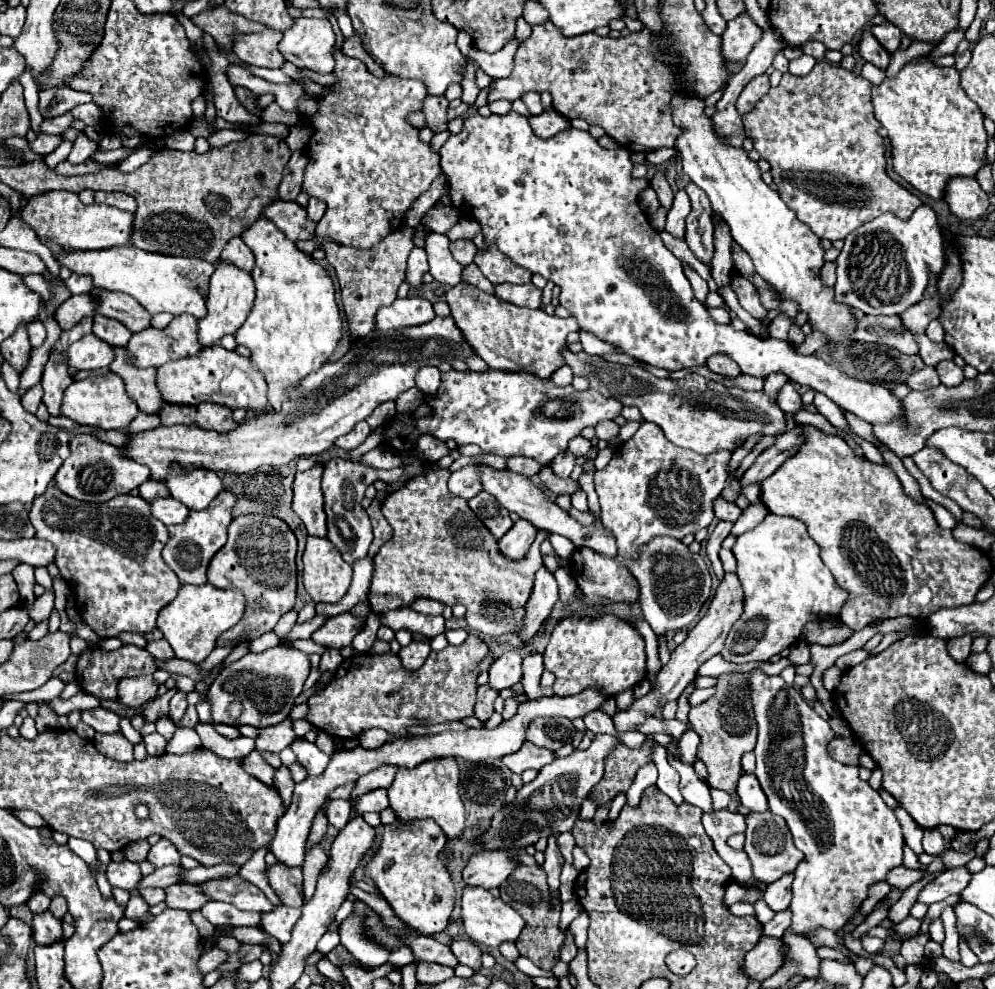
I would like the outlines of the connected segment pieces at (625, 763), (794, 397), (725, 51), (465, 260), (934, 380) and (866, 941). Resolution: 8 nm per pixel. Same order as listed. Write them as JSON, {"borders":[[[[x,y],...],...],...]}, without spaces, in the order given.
{"borders":[[[[644,742],[640,748],[628,748],[620,744],[616,746],[616,750],[612,750],[612,754],[608,754],[608,758],[604,758],[604,778],[588,794],[596,806],[614,800],[616,794],[630,788],[638,768],[652,762],[652,746],[652,742]]],[[[788,382],[788,386],[784,390],[780,390],[780,394],[776,396],[776,402],[778,406],[784,410],[784,412],[797,412],[799,410],[806,410],[812,413],[817,413],[817,409],[814,404],[804,406],[800,402],[800,394],[794,390],[794,386]]],[[[742,14],[728,22],[726,30],[722,32],[722,56],[726,62],[740,62],[746,60],[754,44],[760,40],[762,30],[752,22],[748,14]]],[[[456,240],[456,242],[450,242],[450,246],[452,246],[452,256],[458,258],[458,262],[462,266],[472,264],[472,260],[476,256],[476,246],[472,240]]],[[[924,366],[920,372],[912,374],[912,378],[906,380],[906,386],[912,390],[928,390],[938,386],[940,380],[936,376],[936,368],[934,366]]],[[[865,936],[861,942],[868,953],[879,953],[884,947],[884,941],[878,937]]]]}

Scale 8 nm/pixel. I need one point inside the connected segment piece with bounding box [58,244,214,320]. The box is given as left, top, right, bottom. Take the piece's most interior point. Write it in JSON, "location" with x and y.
{"location":[160,283]}

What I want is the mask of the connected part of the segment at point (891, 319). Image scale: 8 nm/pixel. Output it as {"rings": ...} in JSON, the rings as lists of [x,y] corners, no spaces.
{"rings":[[[864,316],[856,320],[852,340],[886,344],[904,354],[918,354],[918,344],[912,332],[902,324],[900,316]]]}

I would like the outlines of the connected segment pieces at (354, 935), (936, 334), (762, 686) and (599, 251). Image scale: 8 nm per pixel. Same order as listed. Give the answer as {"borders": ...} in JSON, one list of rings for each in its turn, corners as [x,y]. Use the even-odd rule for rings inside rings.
{"borders":[[[[350,914],[344,920],[344,924],[340,926],[340,938],[342,938],[342,946],[346,946],[346,950],[354,958],[358,958],[364,966],[372,966],[372,968],[382,966],[382,964],[386,964],[388,956],[392,954],[384,946],[380,946],[364,936],[362,916],[358,916],[358,914]]],[[[936,320],[936,322],[930,322],[928,328],[926,328],[926,336],[932,340],[932,342],[942,342],[944,340],[944,328],[942,324]]],[[[752,670],[750,684],[758,724],[758,744],[754,748],[756,778],[768,798],[768,810],[786,820],[796,848],[804,854],[804,862],[800,862],[794,872],[790,932],[802,938],[808,938],[818,928],[836,932],[848,924],[854,912],[868,898],[870,886],[884,882],[892,868],[902,866],[904,838],[900,822],[880,794],[872,790],[868,782],[858,778],[856,766],[846,766],[830,758],[828,742],[836,734],[828,720],[820,718],[798,690],[786,690],[786,682],[780,676],[766,676],[760,670]]],[[[508,112],[504,116],[472,116],[472,118],[466,118],[464,120],[464,128],[460,134],[454,134],[448,138],[448,142],[442,146],[440,150],[440,166],[442,170],[448,174],[448,188],[450,188],[450,198],[452,198],[452,206],[462,212],[462,214],[468,214],[472,218],[476,218],[482,226],[482,234],[484,234],[484,240],[486,242],[494,242],[498,244],[500,252],[504,252],[512,262],[516,262],[518,266],[522,268],[528,268],[530,272],[538,272],[542,274],[546,280],[552,280],[554,284],[560,286],[560,304],[564,308],[570,310],[570,314],[578,320],[580,328],[586,330],[586,332],[592,332],[596,334],[600,340],[612,344],[612,346],[618,346],[622,348],[628,356],[644,362],[644,364],[650,364],[650,366],[656,366],[656,368],[664,368],[664,370],[682,370],[682,368],[692,368],[692,366],[704,366],[706,360],[714,354],[726,354],[730,356],[742,370],[742,374],[748,374],[748,376],[756,376],[756,378],[766,378],[768,374],[774,374],[774,372],[782,372],[788,376],[790,382],[796,382],[796,384],[804,384],[816,392],[822,392],[826,394],[834,404],[838,404],[840,408],[856,414],[858,418],[874,424],[874,422],[892,422],[894,418],[900,416],[900,400],[896,396],[892,396],[888,392],[888,388],[880,386],[880,384],[870,384],[870,382],[864,382],[864,380],[856,380],[844,372],[840,372],[836,366],[824,362],[822,358],[818,356],[802,356],[796,352],[796,348],[790,344],[790,342],[782,342],[782,340],[776,340],[776,338],[760,338],[760,336],[754,336],[752,332],[748,330],[734,330],[730,324],[728,326],[722,326],[722,324],[716,324],[712,320],[712,316],[708,314],[708,308],[702,306],[694,294],[692,294],[692,288],[690,288],[690,282],[688,278],[684,276],[682,272],[682,262],[662,244],[662,238],[660,238],[660,232],[652,230],[646,214],[642,212],[640,208],[640,202],[638,202],[638,196],[640,196],[640,190],[644,190],[648,186],[648,180],[640,178],[632,178],[630,172],[632,172],[632,162],[630,162],[630,152],[624,150],[624,148],[618,148],[618,150],[606,150],[606,148],[600,148],[600,144],[588,134],[588,132],[582,132],[582,130],[576,130],[576,128],[570,128],[570,130],[564,130],[548,140],[542,140],[538,138],[532,128],[530,128],[530,122],[526,116],[518,114],[518,112]]]]}

